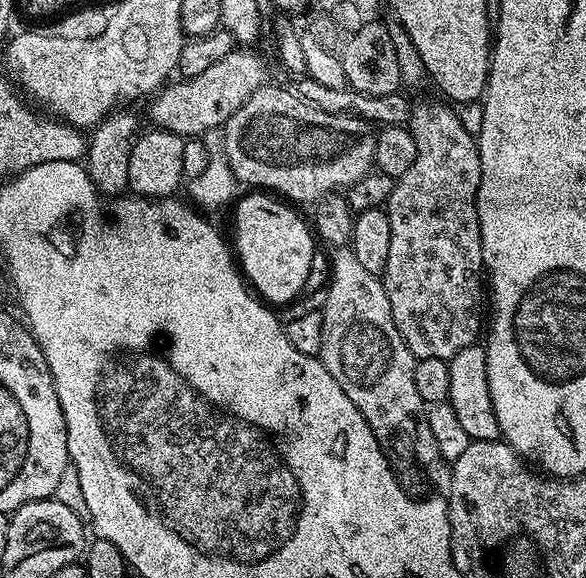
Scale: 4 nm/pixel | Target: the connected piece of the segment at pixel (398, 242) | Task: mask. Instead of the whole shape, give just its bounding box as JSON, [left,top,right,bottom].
[381,103,485,361]

